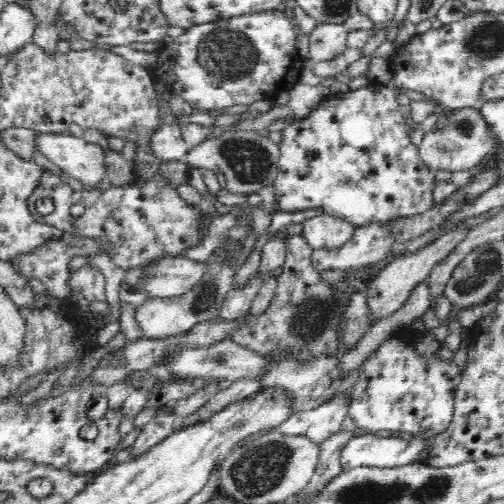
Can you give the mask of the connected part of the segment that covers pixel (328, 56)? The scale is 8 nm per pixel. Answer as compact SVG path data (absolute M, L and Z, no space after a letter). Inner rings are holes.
M340 24L318 25L309 34L309 56L315 63L336 59L347 48L348 31Z

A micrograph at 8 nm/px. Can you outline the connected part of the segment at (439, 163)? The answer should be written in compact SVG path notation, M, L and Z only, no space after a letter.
M475 107L450 110L447 117L439 117L434 129L425 133L420 142L418 156L432 173L435 170L460 172L478 166L484 156L495 149L495 137L490 135L486 121L480 115L480 108Z

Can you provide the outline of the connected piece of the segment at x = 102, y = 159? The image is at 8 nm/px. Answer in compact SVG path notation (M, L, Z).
M40 133L38 138L38 150L42 152L62 172L72 176L74 180L80 180L85 188L94 189L98 182L106 182L108 168L106 168L106 149L102 149L98 143L86 142L68 133Z

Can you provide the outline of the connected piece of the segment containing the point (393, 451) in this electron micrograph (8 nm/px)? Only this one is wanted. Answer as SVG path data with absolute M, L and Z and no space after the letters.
M352 435L339 450L341 471L376 466L394 468L412 462L422 463L426 458L425 440L416 438L406 441L396 435Z

